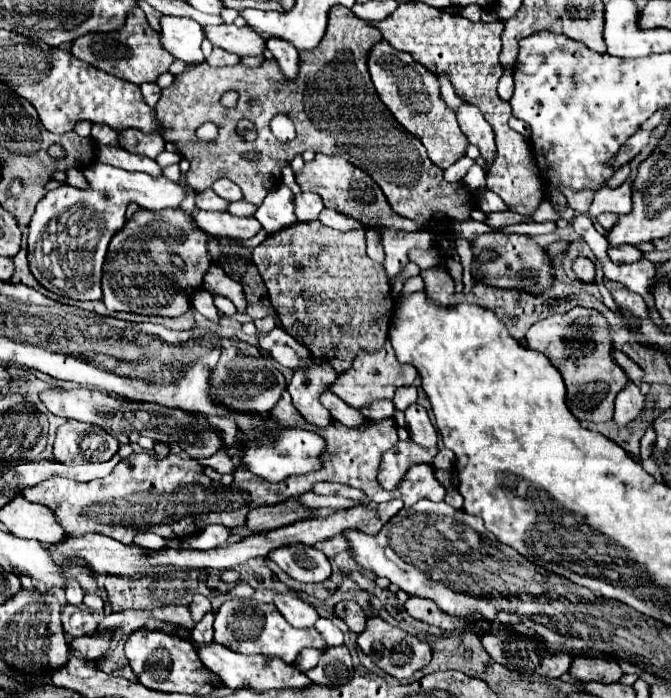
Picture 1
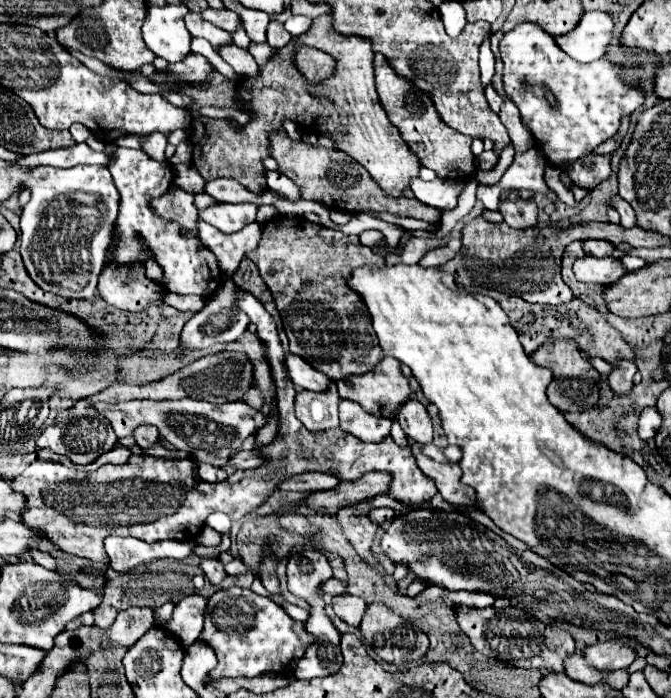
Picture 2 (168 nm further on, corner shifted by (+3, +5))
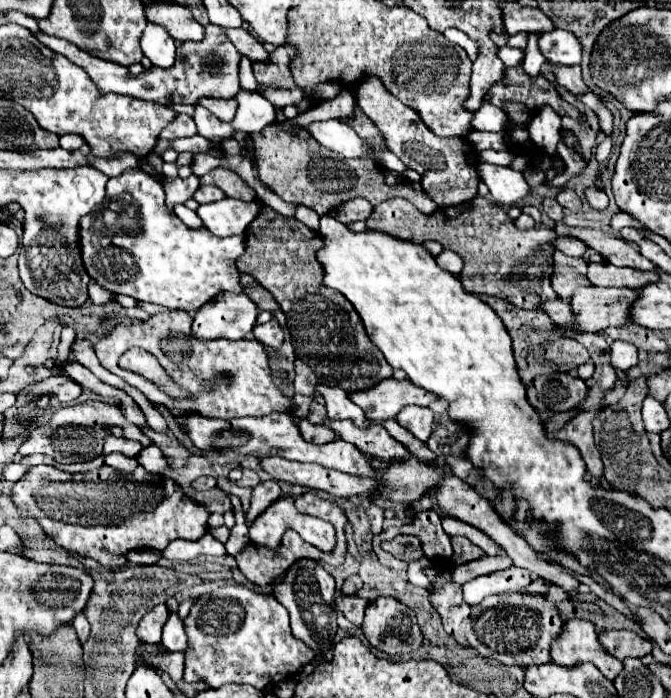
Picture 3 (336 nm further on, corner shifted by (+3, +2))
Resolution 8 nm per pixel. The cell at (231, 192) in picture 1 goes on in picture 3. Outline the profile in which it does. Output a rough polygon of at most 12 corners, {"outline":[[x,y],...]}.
{"outline":[[199,186],[193,198],[199,204],[223,200],[223,190]]}

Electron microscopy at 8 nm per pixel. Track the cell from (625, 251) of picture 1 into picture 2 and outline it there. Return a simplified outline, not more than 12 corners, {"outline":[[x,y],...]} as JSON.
{"outline":[[601,239],[583,241],[593,257],[611,257],[615,245]]}

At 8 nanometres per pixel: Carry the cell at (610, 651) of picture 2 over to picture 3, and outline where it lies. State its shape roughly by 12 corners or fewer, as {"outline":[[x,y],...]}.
{"outline":[[605,630],[599,642],[619,660],[653,648],[631,630]]}

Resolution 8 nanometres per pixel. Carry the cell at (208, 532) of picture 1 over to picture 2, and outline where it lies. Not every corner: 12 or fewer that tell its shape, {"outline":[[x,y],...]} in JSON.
{"outline":[[211,513],[207,525],[221,535],[231,531],[225,513]]}

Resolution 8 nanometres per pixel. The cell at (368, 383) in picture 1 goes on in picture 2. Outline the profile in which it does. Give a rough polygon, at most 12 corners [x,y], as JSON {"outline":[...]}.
{"outline":[[401,363],[337,381],[341,399],[391,417],[411,395]]}

